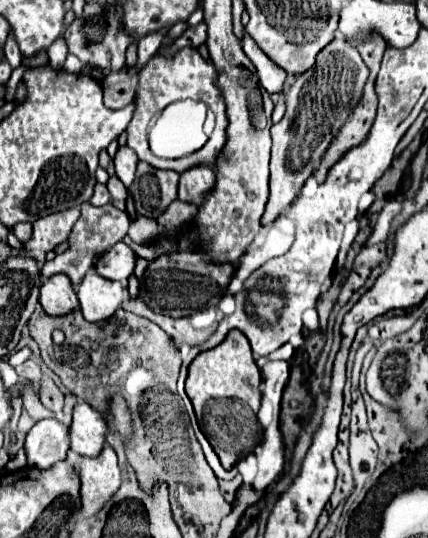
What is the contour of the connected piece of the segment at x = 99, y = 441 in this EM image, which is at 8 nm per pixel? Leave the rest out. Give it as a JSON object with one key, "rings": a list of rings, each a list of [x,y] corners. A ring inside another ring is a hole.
{"rings":[[[86,402],[78,404],[70,426],[72,450],[80,456],[98,456],[106,442],[106,430],[106,420],[98,410]]]}

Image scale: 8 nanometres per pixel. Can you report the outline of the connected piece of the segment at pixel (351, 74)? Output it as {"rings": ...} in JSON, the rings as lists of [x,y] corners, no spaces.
{"rings":[[[336,38],[324,48],[312,70],[306,70],[290,86],[286,94],[286,114],[270,128],[272,132],[272,158],[270,158],[270,196],[262,214],[262,226],[270,224],[280,212],[292,204],[298,190],[312,174],[314,162],[320,160],[330,146],[340,126],[346,122],[354,106],[362,96],[362,88],[368,78],[368,68],[362,62],[354,44]]]}

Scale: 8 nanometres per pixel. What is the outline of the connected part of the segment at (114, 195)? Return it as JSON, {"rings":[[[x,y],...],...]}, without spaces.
{"rings":[[[112,176],[110,180],[108,180],[108,192],[110,192],[110,198],[112,198],[112,202],[124,202],[126,198],[128,198],[128,190],[126,190],[126,186],[116,178],[116,176]]]}

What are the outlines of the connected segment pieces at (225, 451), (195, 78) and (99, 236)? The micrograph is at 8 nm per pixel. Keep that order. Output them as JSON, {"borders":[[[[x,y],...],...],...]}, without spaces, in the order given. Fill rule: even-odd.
{"borders":[[[[232,330],[220,346],[198,354],[190,364],[186,394],[196,410],[200,430],[212,444],[220,462],[224,462],[224,458],[238,462],[260,442],[260,424],[256,418],[262,396],[260,382],[260,370],[252,358],[250,344],[238,330]]],[[[186,46],[182,50],[178,50],[176,54],[172,54],[170,58],[166,58],[164,54],[156,52],[140,70],[140,84],[138,84],[138,90],[136,90],[136,108],[134,108],[134,118],[130,120],[128,128],[126,128],[126,134],[128,134],[128,142],[126,146],[132,148],[138,156],[138,160],[142,162],[148,162],[150,166],[158,168],[158,170],[174,170],[178,174],[190,170],[190,168],[196,168],[196,166],[208,166],[212,170],[216,170],[216,160],[220,156],[220,152],[224,150],[226,146],[226,126],[228,126],[228,116],[226,116],[226,104],[224,104],[224,96],[222,96],[222,90],[218,88],[216,84],[216,68],[206,62],[198,48],[192,48],[192,46]],[[184,98],[194,98],[194,100],[200,100],[204,102],[214,114],[216,114],[216,128],[210,136],[210,140],[204,144],[204,148],[192,156],[186,156],[186,158],[178,158],[178,160],[164,160],[164,158],[158,158],[154,154],[150,154],[150,148],[148,148],[148,128],[150,128],[150,122],[172,102],[176,100],[184,100]]],[[[84,204],[82,206],[82,216],[80,220],[76,222],[68,242],[70,242],[70,248],[64,252],[64,254],[58,254],[54,260],[46,262],[41,268],[42,279],[51,277],[54,274],[62,273],[66,274],[74,284],[78,284],[82,280],[82,276],[86,274],[88,268],[94,266],[94,260],[106,250],[106,248],[112,248],[118,240],[122,240],[128,232],[128,226],[130,226],[130,218],[126,212],[114,208],[112,204],[106,204],[106,206],[100,206],[100,208],[94,208],[92,204]]]]}

